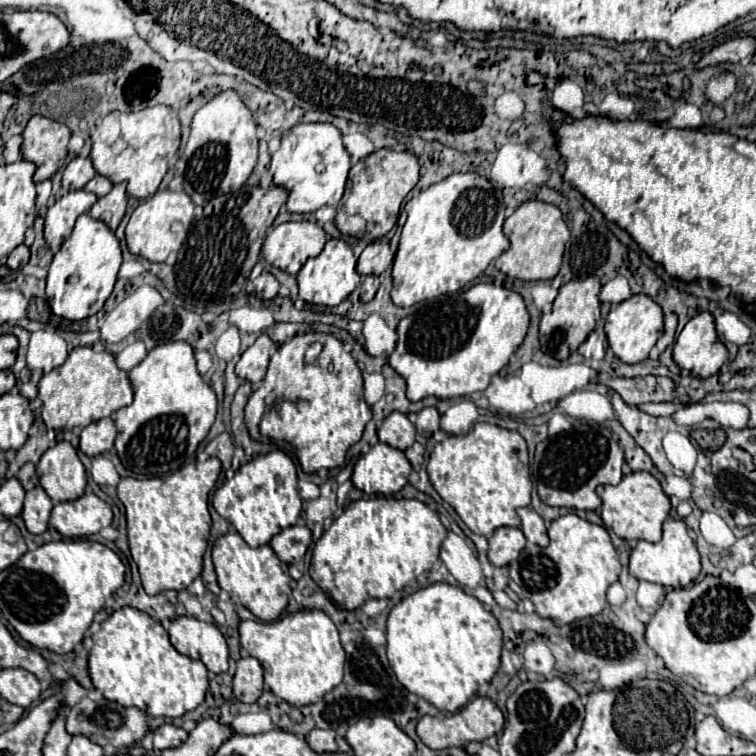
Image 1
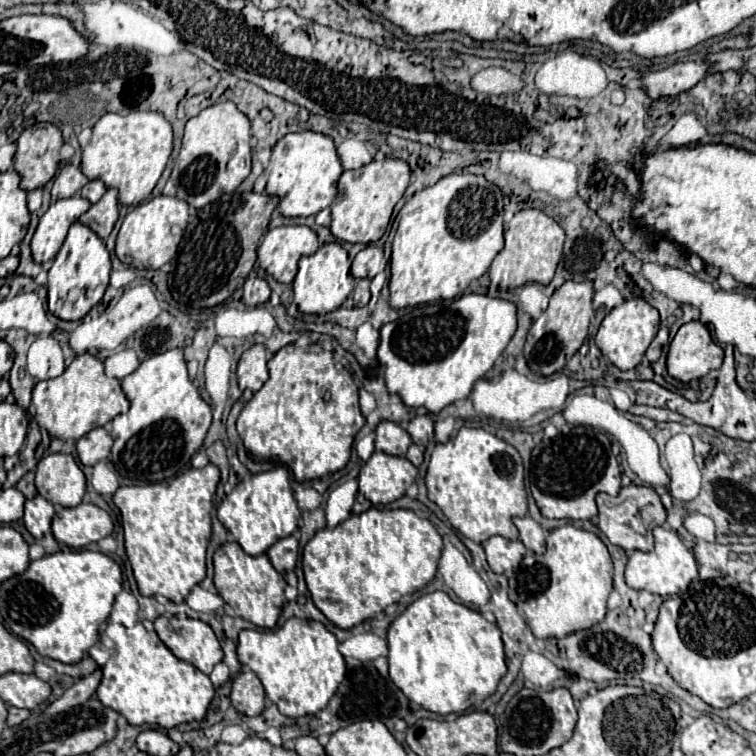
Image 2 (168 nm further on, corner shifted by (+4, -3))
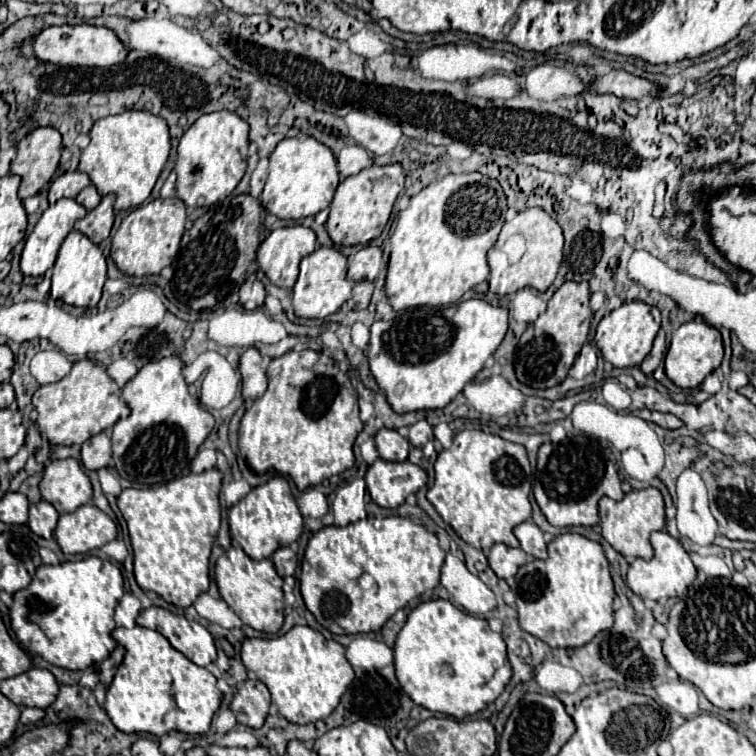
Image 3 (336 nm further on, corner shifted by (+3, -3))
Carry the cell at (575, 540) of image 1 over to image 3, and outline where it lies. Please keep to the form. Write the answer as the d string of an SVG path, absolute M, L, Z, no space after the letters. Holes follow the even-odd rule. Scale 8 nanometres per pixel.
M559 534L547 544L547 560L531 560L515 576L519 624L525 632L551 648L587 644L597 632L613 624L613 580L599 542L581 534Z

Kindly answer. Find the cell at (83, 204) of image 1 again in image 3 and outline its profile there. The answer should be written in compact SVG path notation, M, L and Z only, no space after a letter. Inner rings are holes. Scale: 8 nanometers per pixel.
M61 198L53 206L49 206L43 212L43 216L39 218L37 226L33 228L31 236L25 242L25 248L23 248L23 254L21 254L21 272L25 276L43 276L55 264L57 252L61 248L61 242L73 230L73 224L79 218L83 218L83 214L87 214L87 210L77 200L73 200L73 198Z

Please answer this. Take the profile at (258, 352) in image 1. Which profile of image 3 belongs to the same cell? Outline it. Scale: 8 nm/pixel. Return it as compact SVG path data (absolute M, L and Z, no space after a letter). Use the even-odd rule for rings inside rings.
M249 348L239 360L239 372L243 376L243 398L259 398L267 390L267 376L263 368L263 358L257 348Z

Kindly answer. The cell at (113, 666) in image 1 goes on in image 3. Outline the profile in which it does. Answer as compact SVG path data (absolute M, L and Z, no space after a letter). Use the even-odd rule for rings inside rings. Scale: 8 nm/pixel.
M143 626L131 630L115 628L113 638L125 648L125 656L107 688L105 712L119 730L153 736L163 736L171 730L185 734L209 732L213 714L221 704L221 690L207 668L193 664L177 652L163 634Z

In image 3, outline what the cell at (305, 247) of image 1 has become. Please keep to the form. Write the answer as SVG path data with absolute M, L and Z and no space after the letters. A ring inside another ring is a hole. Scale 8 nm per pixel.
M305 226L273 230L257 250L259 270L285 290L291 290L299 276L299 262L317 248L315 232Z

